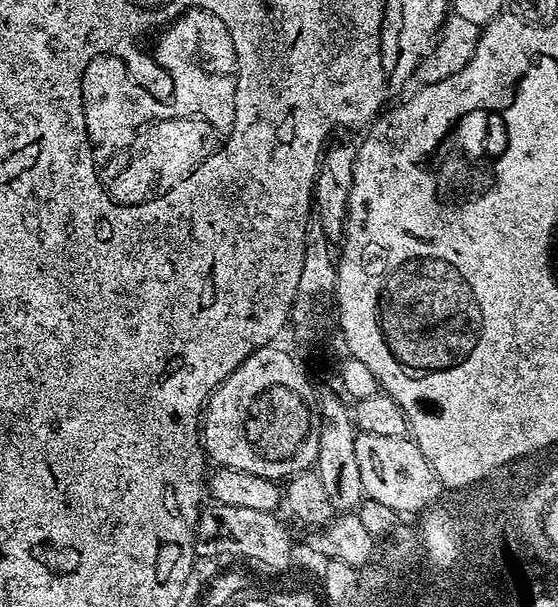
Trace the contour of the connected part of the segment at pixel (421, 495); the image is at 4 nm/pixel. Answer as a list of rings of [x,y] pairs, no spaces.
[[[361,432],[355,435],[354,445],[361,482],[369,499],[383,503],[398,514],[418,514],[441,497],[444,486],[413,439],[406,436],[381,437]]]

